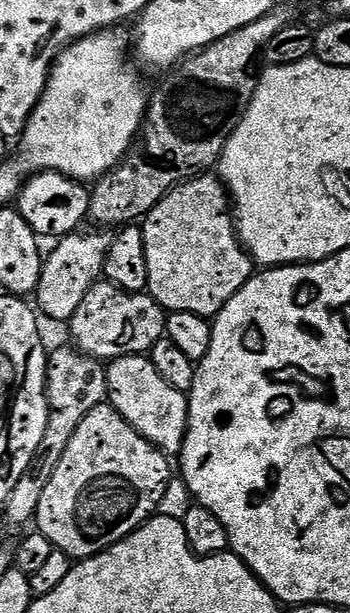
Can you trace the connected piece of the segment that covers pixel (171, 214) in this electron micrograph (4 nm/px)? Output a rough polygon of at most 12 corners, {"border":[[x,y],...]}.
{"border":[[220,176],[143,218],[147,292],[212,319],[255,272]]}

